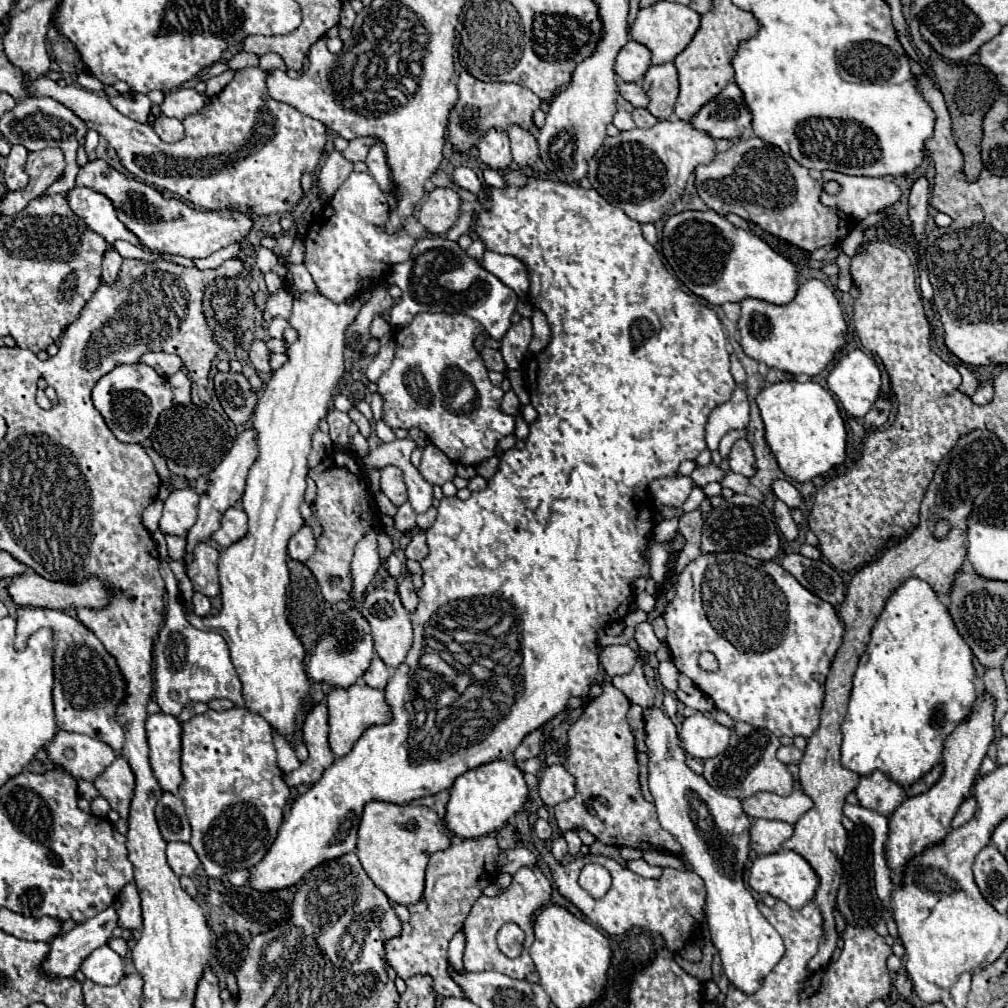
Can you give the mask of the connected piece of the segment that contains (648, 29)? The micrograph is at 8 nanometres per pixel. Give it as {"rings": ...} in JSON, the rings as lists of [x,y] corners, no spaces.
{"rings":[[[658,1],[652,7],[640,9],[636,21],[630,25],[630,37],[642,45],[646,45],[652,53],[652,65],[662,65],[674,61],[674,57],[690,43],[696,29],[700,25],[700,15],[686,5]]]}

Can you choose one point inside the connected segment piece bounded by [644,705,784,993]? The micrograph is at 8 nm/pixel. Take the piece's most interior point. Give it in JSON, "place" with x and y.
{"place":[714,833]}

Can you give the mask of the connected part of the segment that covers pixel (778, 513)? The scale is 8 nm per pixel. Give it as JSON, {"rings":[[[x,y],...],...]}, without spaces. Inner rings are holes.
{"rings":[[[774,501],[774,517],[776,517],[776,525],[780,529],[780,533],[784,535],[786,541],[794,541],[798,537],[798,525],[794,523],[790,509],[782,503],[782,501]]]}

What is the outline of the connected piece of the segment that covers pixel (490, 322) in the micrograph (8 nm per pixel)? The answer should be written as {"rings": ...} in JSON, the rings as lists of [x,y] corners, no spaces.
{"rings":[[[420,239],[414,249],[410,251],[408,261],[392,265],[388,273],[388,283],[396,283],[402,289],[402,297],[398,303],[390,309],[390,325],[392,327],[404,327],[412,321],[416,313],[422,311],[448,311],[454,307],[454,311],[470,315],[476,319],[484,331],[500,341],[508,327],[510,327],[510,315],[516,311],[516,293],[506,287],[498,277],[484,271],[476,259],[470,259],[466,251],[458,247],[458,243],[448,239]]]}

